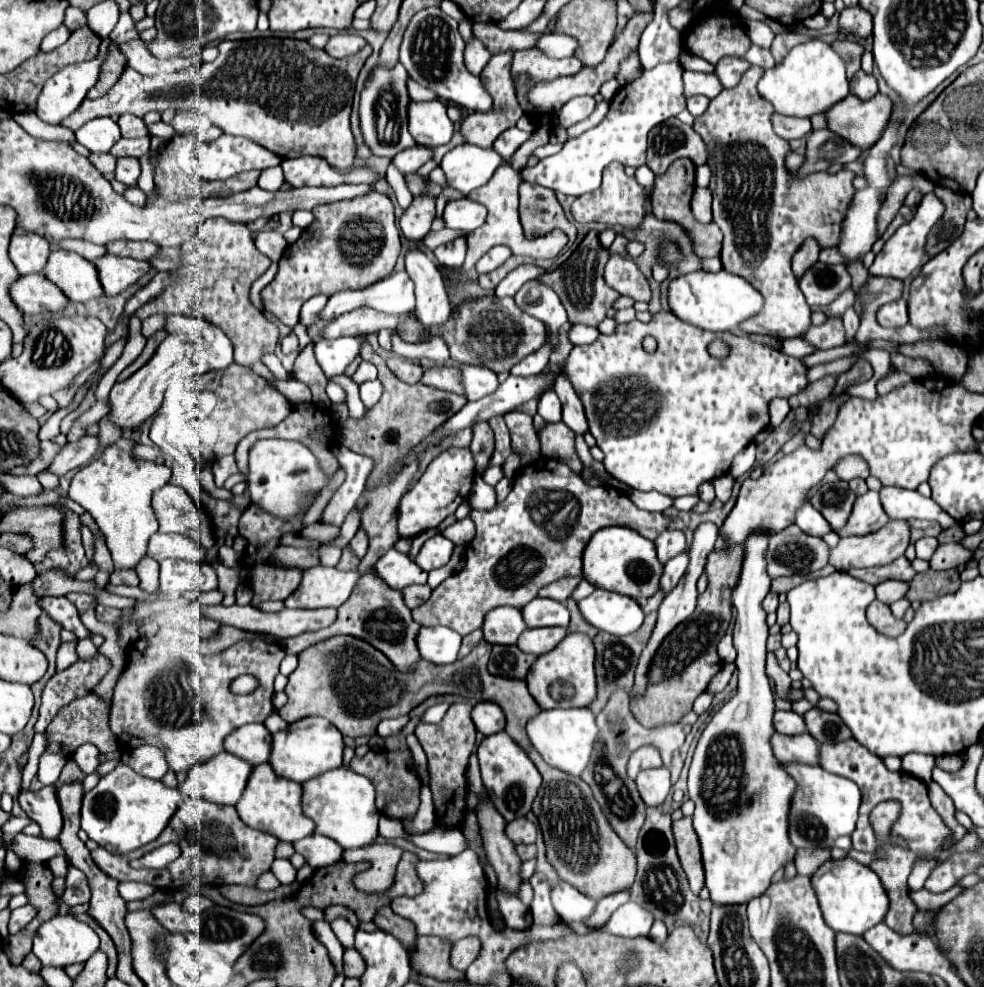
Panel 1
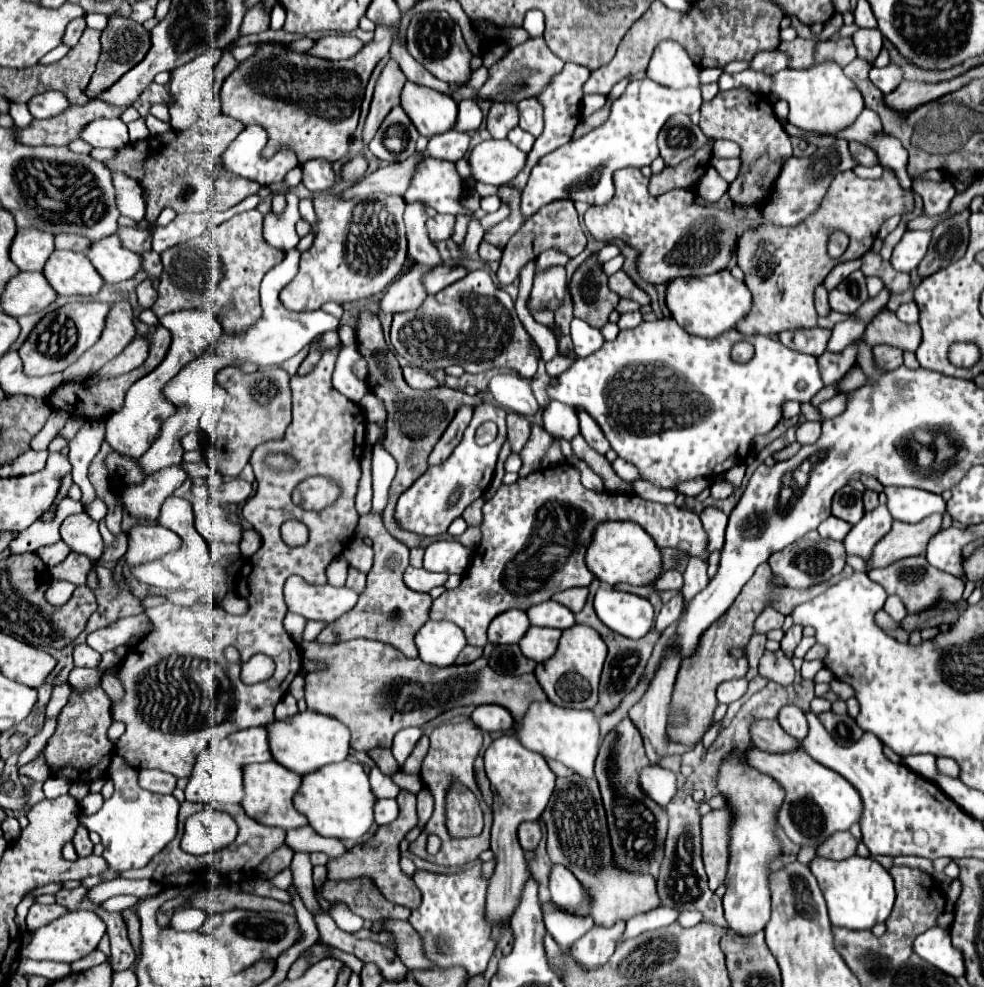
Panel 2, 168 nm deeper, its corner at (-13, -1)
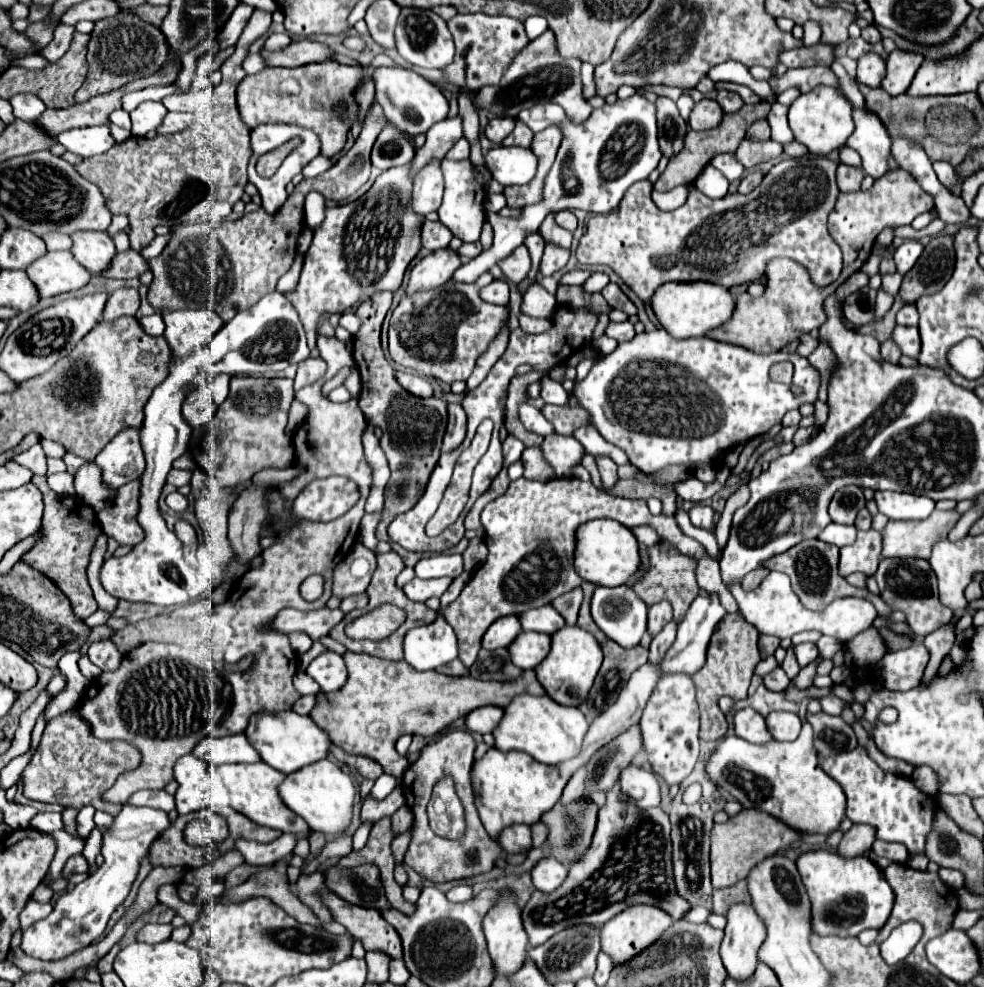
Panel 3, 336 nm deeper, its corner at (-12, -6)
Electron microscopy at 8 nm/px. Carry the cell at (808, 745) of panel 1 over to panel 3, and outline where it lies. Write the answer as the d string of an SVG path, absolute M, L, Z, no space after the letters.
M742 708L734 712L734 732L752 744L766 744L772 740L770 732L766 730L764 716L760 716L754 708Z

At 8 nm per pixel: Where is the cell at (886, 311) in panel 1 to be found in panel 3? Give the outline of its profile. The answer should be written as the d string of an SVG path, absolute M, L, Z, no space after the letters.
M904 304L896 314L896 324L918 326L918 310L914 304Z

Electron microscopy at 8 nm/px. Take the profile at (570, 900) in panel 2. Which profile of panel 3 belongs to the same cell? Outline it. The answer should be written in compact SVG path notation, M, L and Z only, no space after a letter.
M552 856L538 860L536 866L532 868L532 884L536 886L536 890L546 894L556 890L564 882L564 878L566 878L566 866Z

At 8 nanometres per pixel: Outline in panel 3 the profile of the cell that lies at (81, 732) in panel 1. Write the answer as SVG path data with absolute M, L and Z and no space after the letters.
M70 708L44 728L40 746L22 772L24 796L38 802L60 804L64 808L72 806L76 810L94 806L96 810L104 810L115 817L122 810L122 805L106 804L100 800L100 796L118 780L120 774L134 770L140 760L140 752L128 742L104 742L94 738L88 724L76 716L76 708Z

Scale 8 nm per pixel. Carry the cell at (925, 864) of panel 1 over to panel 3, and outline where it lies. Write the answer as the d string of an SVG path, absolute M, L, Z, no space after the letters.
M940 868L938 874L942 880L949 886L952 886L952 888L962 888L962 884L964 884L964 876L962 876L962 872L958 872L958 870Z

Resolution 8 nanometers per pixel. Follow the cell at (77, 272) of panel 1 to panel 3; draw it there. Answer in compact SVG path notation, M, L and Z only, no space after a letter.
M46 252L26 268L26 274L42 298L78 290L90 280L90 272L82 268L70 252Z

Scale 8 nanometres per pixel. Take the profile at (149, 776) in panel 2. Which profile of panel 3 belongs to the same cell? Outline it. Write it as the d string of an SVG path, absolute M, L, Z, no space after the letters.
M138 790L128 798L128 804L132 806L150 806L156 810L174 810L174 796L170 796L164 790Z

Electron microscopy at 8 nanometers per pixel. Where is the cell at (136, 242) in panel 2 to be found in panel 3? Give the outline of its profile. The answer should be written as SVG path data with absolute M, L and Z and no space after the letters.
M254 10L242 38L236 44L236 52L224 62L224 66L220 68L224 78L222 84L218 88L214 88L214 120L212 124L194 124L184 132L178 134L170 134L170 136L162 136L158 134L156 138L138 138L138 136L130 136L124 142L116 142L108 152L100 154L100 156L92 156L82 160L76 170L78 174L82 174L86 180L92 180L100 186L102 196L106 200L106 206L112 214L126 214L128 222L130 222L129 242L132 250L140 250L144 246L148 246L152 242L154 236L154 226L178 226L182 222L182 214L184 214L184 222L192 222L196 218L200 218L202 214L206 214L210 210L210 196L216 190L216 216L226 218L232 212L234 202L238 202L244 194L244 184L248 182L246 176L246 168L248 168L248 160L250 160L250 128L242 122L240 114L238 114L238 106L236 106L236 88L238 82L242 82L242 78L246 76L246 72L242 70L242 60L246 58L248 52L248 44L254 42L258 36L262 36L272 22L272 14L264 12L264 10Z

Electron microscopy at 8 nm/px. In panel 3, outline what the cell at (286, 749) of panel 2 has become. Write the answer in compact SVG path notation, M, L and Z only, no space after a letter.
M258 712L250 716L246 736L250 738L250 744L254 750L258 750L262 762L268 766L280 770L282 774L296 772L312 762L318 762L326 758L330 752L330 738L328 734L316 726L316 722L310 716L300 716L296 712Z

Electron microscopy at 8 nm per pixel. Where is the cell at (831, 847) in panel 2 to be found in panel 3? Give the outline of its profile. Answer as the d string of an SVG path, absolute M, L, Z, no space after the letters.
M854 824L842 838L840 846L838 846L838 854L846 856L846 858L854 858L854 856L862 856L866 850L872 848L874 842L874 830L870 830L870 826L862 826L862 824Z

